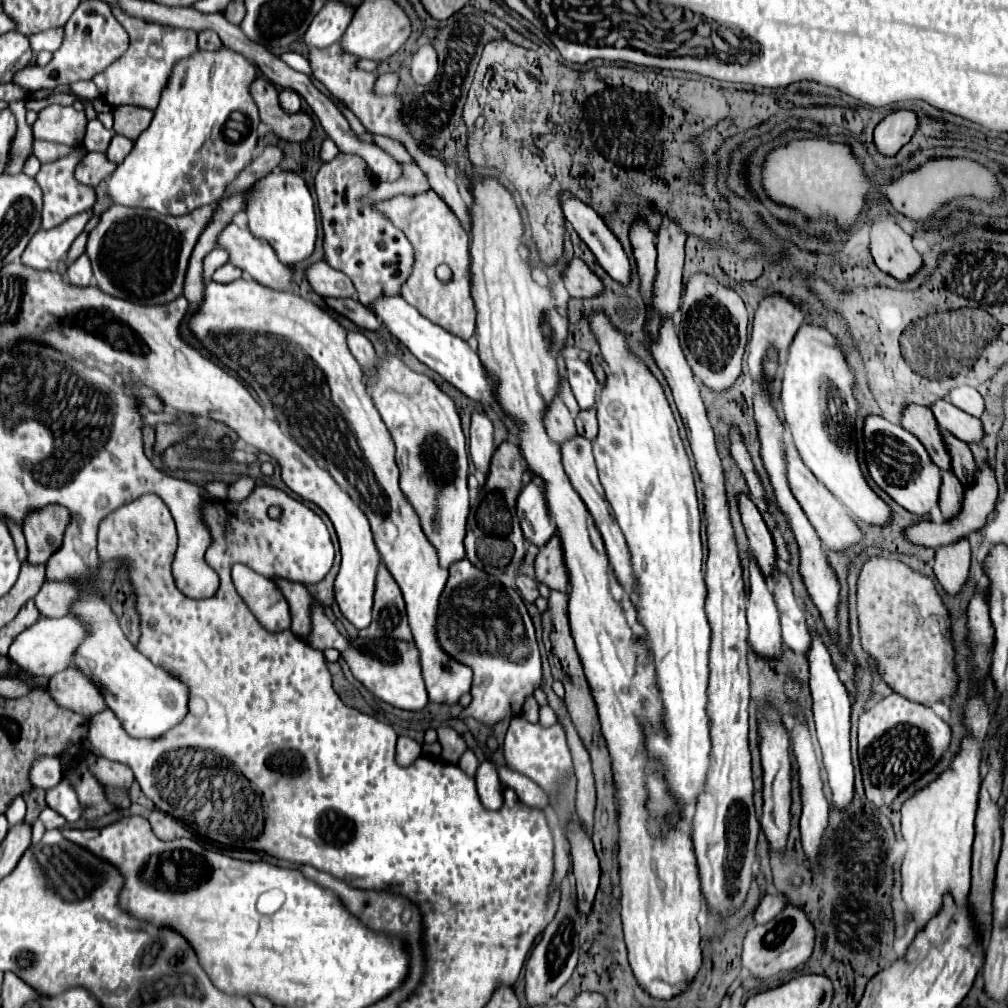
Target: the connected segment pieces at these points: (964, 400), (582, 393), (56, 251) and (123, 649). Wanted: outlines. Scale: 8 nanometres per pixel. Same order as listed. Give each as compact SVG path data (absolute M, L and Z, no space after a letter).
M954 387L950 391L950 403L960 407L962 411L974 415L974 417L980 417L982 411L984 411L984 401L982 401L982 395L974 389L974 387Z
M566 359L566 371L568 371L566 377L570 381L570 387L580 409L592 409L596 405L598 381L594 377L590 363L582 359Z
M86 211L84 215L76 215L76 219L68 219L68 223L62 223L60 227L36 231L26 251L22 253L22 263L38 271L48 271L54 261L62 261L66 257L70 245L84 231L88 219L90 211Z
M84 593L72 607L72 613L84 619L90 627L88 639L76 651L74 667L88 671L88 675L96 679L96 685L108 699L108 707L116 713L128 735L162 737L188 715L188 687L162 667L150 663L132 647L132 643L124 637L106 599Z

